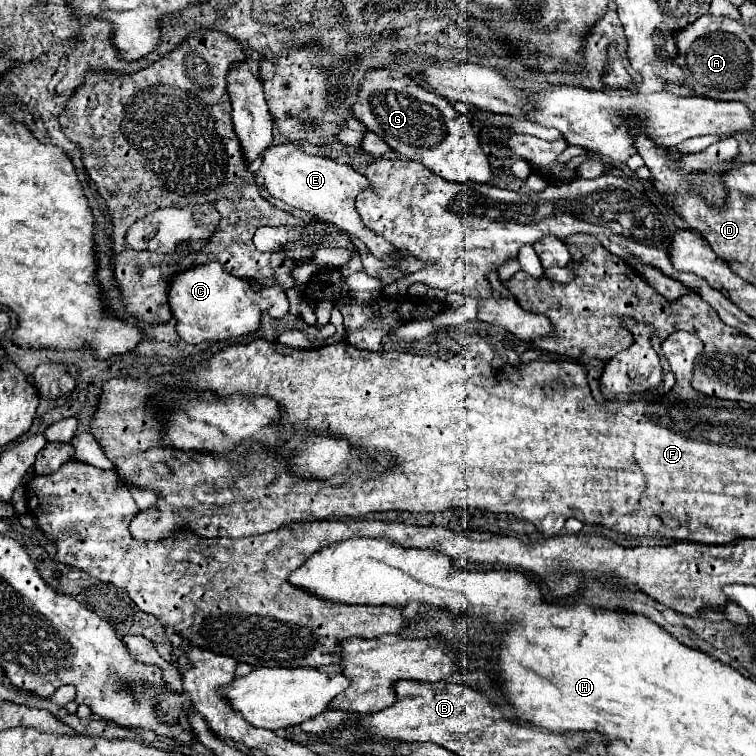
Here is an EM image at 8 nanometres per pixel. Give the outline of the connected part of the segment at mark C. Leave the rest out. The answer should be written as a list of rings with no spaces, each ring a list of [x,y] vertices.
[[[218,262],[194,266],[172,278],[168,296],[172,314],[176,318],[176,332],[188,344],[252,336],[260,330],[264,312],[280,320],[288,314],[290,306],[286,292],[279,285],[260,288],[256,282],[248,282],[228,274]]]

